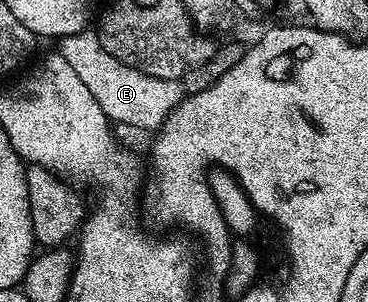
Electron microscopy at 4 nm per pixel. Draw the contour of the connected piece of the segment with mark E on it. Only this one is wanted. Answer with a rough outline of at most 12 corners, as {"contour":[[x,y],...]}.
{"contour":[[99,32],[58,52],[109,122],[155,131],[186,90],[110,55]]}

